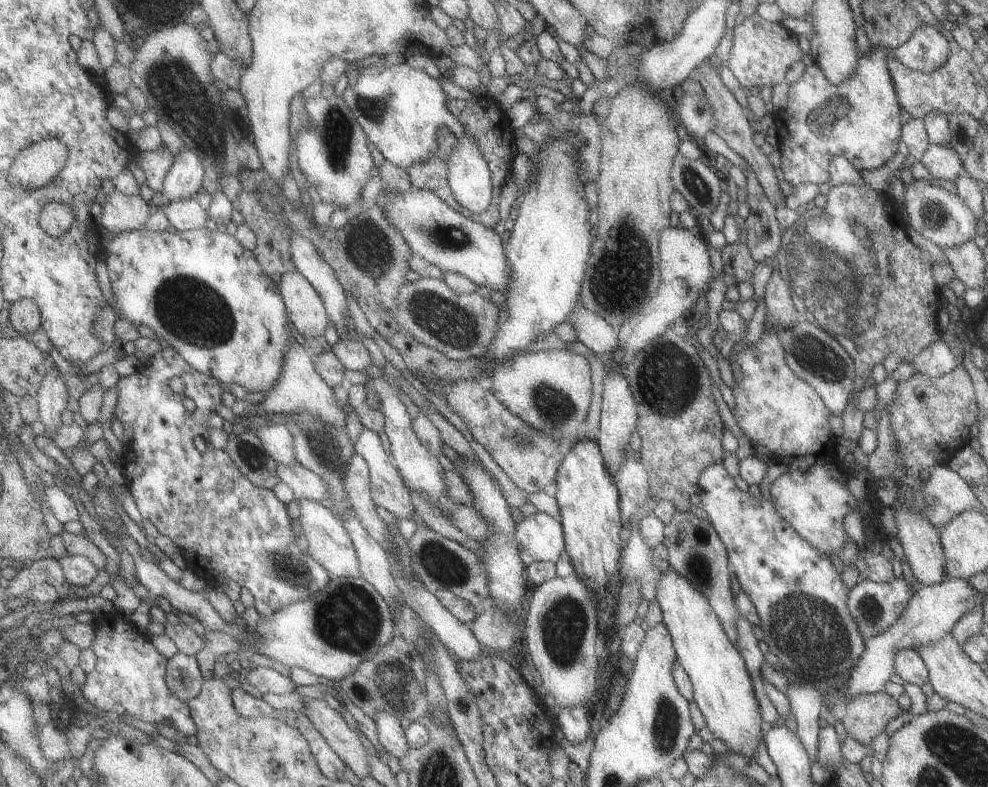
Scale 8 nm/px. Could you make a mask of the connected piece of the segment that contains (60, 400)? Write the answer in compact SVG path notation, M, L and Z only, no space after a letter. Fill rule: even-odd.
M52 366L46 374L41 391L38 394L41 406L40 420L46 426L45 436L54 438L58 436L58 432L64 428L62 422L62 414L68 410L68 402L70 402L70 392L68 392L68 384L63 373L57 366Z

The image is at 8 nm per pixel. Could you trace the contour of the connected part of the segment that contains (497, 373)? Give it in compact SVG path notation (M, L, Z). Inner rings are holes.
M552 349L552 350L540 350L540 352L522 352L522 354L515 354L512 355L512 358L509 360L506 359L501 363L496 365L496 368L494 368L494 371L492 372L492 387L491 391L494 393L494 396L497 396L497 399L501 401L503 405L511 413L514 413L514 416L518 416L518 418L522 418L522 420L525 420L530 424L530 426L534 426L536 430L542 430L542 432L546 432L546 434L552 434L558 442L560 440L568 440L570 444L576 444L578 440L582 440L584 438L582 434L582 424L584 425L586 416L588 414L588 409L592 400L592 381L590 381L590 358L583 357L582 355L578 355L576 353L573 353L569 350L558 350L558 349Z

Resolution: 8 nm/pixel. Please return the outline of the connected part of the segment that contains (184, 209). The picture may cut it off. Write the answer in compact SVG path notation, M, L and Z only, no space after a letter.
M196 197L172 202L162 198L157 201L156 206L168 214L172 225L178 231L188 232L197 228L208 228L206 225L210 218L208 208L204 208Z

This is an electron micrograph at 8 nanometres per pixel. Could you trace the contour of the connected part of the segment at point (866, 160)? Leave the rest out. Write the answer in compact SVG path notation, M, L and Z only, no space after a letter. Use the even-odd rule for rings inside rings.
M920 26L912 32L912 36L898 46L872 46L870 52L864 56L860 55L856 70L848 80L834 86L826 80L824 72L818 68L816 63L805 66L805 70L796 82L790 85L788 91L788 104L779 112L774 112L771 118L775 121L778 136L778 146L782 154L780 168L784 172L786 182L792 186L798 184L816 183L818 185L827 182L830 178L828 168L834 156L844 156L856 170L876 170L890 160L897 152L901 137L902 125L905 121L905 113L902 110L897 96L890 72L886 68L888 58L896 58L904 66L920 72L934 72L940 68L948 56L950 46L947 37L934 26Z

